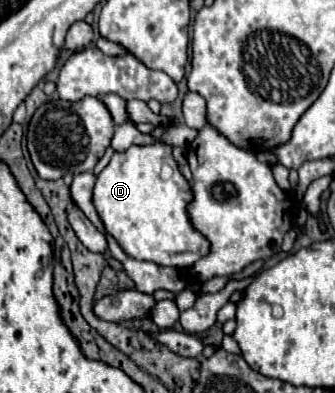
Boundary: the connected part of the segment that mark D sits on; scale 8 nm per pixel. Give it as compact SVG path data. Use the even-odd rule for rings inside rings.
M155 141L149 145L131 145L127 151L115 153L109 165L97 177L93 189L93 205L97 209L99 219L105 225L105 231L117 239L119 247L129 257L181 269L191 267L197 259L209 253L209 241L201 233L197 233L187 219L185 207L189 201L191 201L191 187L173 159L171 145L165 145L163 141Z

